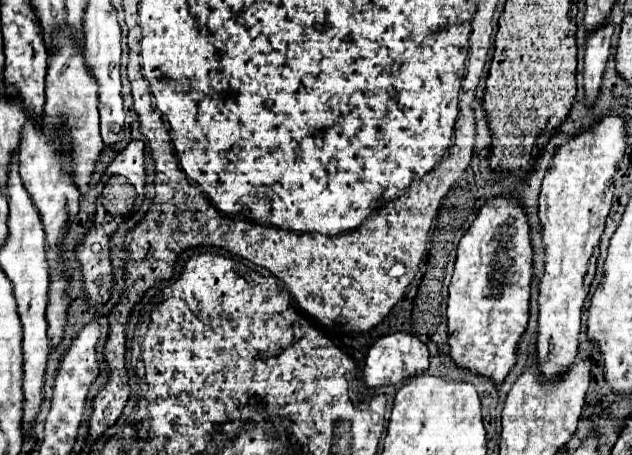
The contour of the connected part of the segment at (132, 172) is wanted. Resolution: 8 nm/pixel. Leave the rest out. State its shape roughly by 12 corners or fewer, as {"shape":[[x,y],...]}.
{"shape":[[132,140],[114,154],[105,175],[122,175],[135,187],[145,191],[144,142]]}

